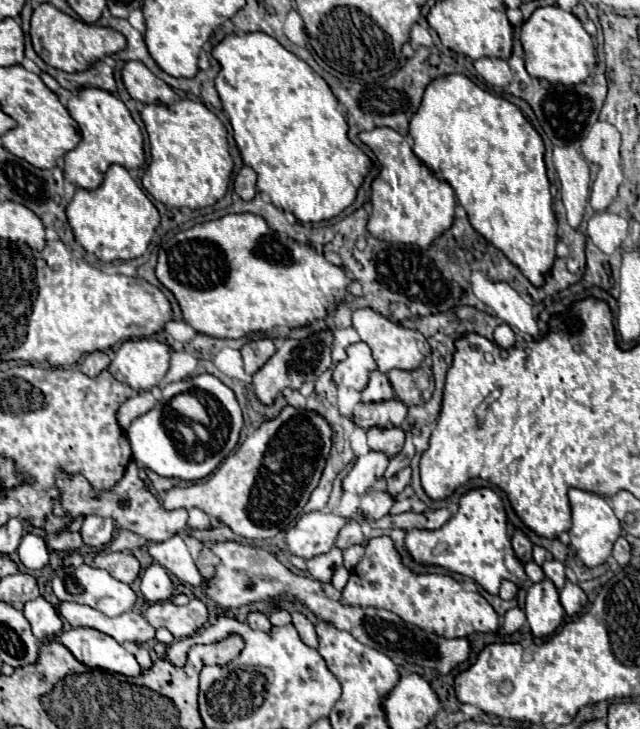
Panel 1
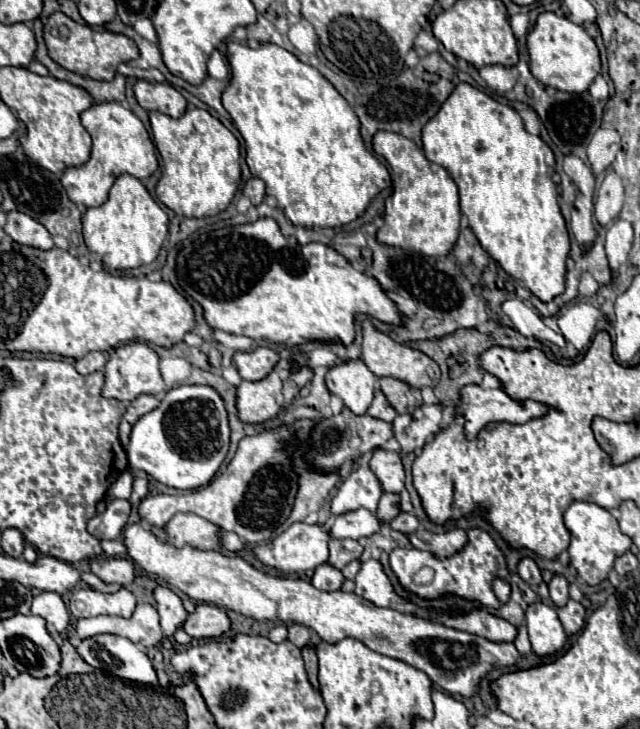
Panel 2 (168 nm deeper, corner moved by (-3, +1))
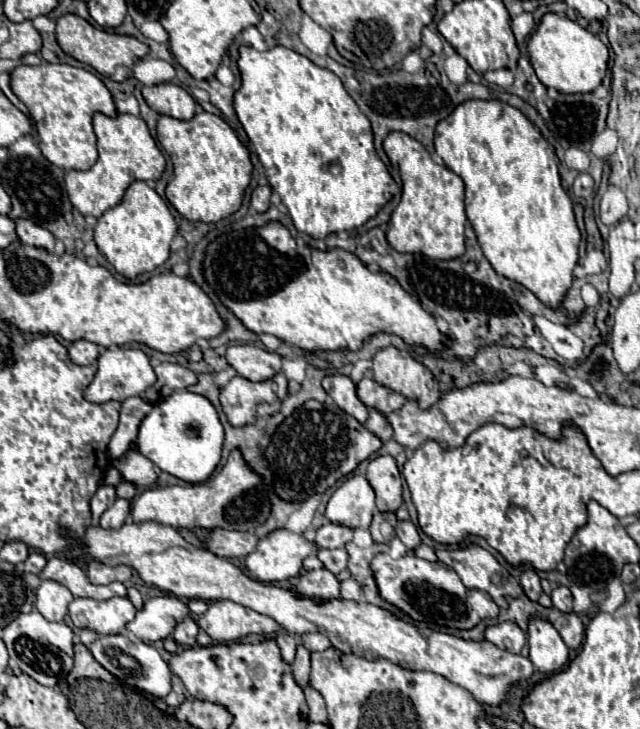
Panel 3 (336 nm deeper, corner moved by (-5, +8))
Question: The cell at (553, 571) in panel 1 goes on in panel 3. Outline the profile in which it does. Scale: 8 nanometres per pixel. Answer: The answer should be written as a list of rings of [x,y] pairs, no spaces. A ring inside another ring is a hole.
[[[557,586],[551,594],[551,600],[559,612],[571,612],[571,608],[573,608],[573,596],[571,596],[569,588],[565,588],[565,586]]]

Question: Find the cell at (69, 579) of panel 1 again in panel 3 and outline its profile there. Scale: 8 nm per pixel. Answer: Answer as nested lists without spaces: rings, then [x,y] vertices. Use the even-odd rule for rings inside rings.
[[[75,598],[69,604],[69,616],[77,628],[87,628],[93,630],[95,634],[123,634],[127,622],[135,618],[135,606],[131,604],[129,598],[111,598],[107,602],[95,602],[91,598]]]

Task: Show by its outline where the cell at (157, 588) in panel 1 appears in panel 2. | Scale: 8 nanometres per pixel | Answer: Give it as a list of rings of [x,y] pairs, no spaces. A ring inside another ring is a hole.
[[[157,585],[153,589],[153,599],[157,601],[157,611],[161,615],[161,627],[169,639],[173,639],[173,631],[181,627],[187,617],[187,611],[181,605],[181,599],[175,591],[165,585]]]

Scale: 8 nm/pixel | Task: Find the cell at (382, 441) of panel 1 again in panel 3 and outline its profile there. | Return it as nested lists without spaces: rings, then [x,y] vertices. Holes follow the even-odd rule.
[[[385,454],[373,458],[367,468],[367,480],[375,492],[377,512],[395,512],[399,506],[403,506],[403,482],[393,456]]]

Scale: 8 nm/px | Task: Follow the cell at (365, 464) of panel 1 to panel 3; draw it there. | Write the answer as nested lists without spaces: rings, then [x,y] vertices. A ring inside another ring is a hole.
[[[351,474],[329,498],[325,518],[353,530],[367,530],[375,512],[375,492],[363,474]]]

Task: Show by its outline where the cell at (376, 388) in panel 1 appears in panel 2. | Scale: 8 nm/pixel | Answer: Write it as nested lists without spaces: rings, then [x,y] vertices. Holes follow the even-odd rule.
[[[375,391],[375,399],[373,399],[373,403],[369,405],[369,409],[367,409],[367,413],[371,415],[371,417],[379,417],[379,419],[383,419],[383,421],[393,421],[399,413],[391,407],[391,403],[387,403],[387,399],[383,399],[383,391]]]

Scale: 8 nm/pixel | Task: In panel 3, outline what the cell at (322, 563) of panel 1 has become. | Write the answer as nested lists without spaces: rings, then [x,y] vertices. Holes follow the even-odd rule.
[[[329,570],[305,572],[295,586],[289,588],[297,598],[311,598],[317,602],[339,598],[339,580]]]

